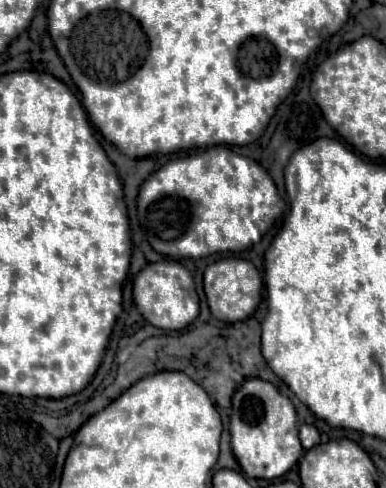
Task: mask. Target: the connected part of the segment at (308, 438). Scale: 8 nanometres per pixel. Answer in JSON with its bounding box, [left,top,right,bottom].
[299,424,320,450]

